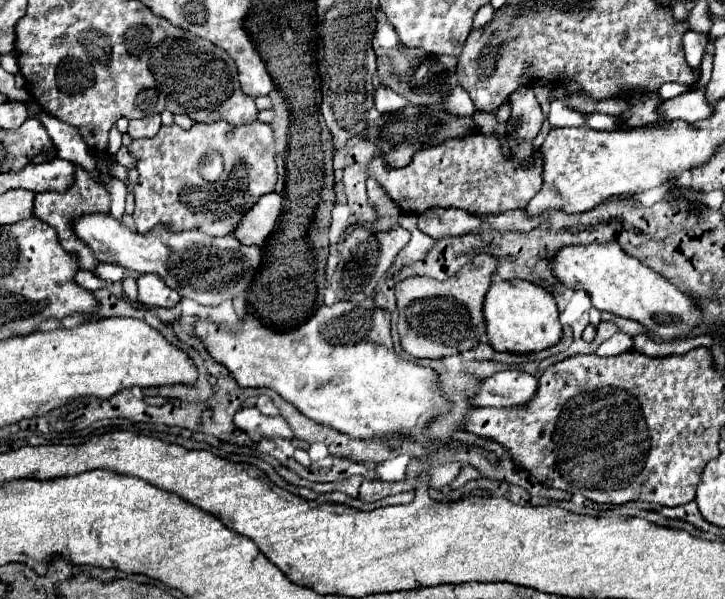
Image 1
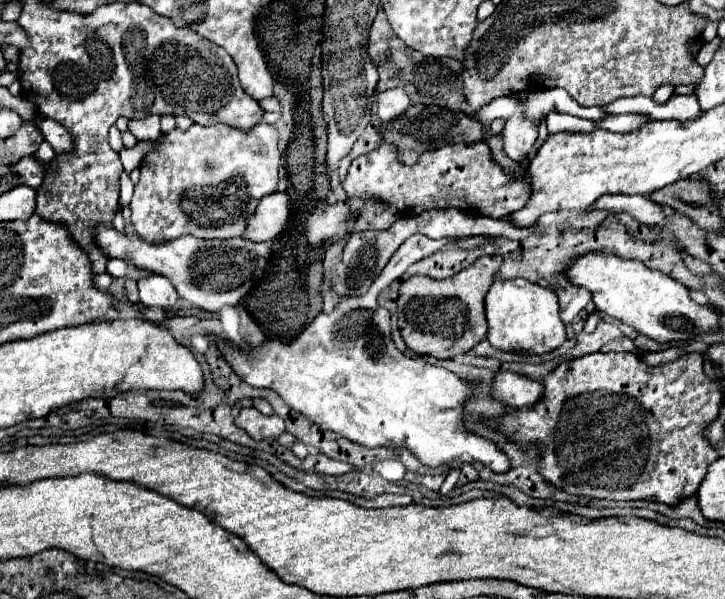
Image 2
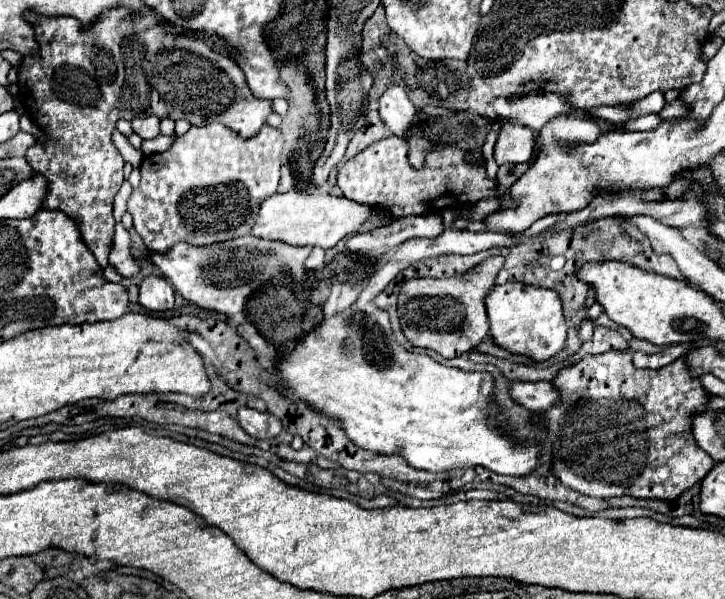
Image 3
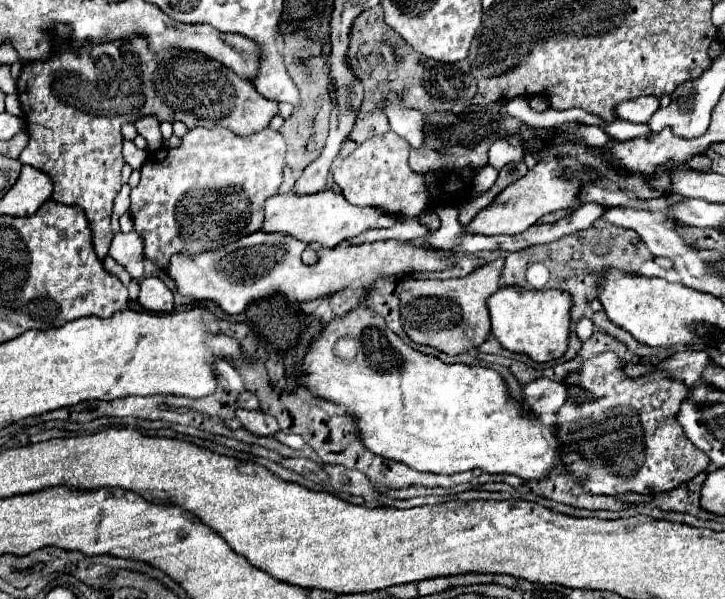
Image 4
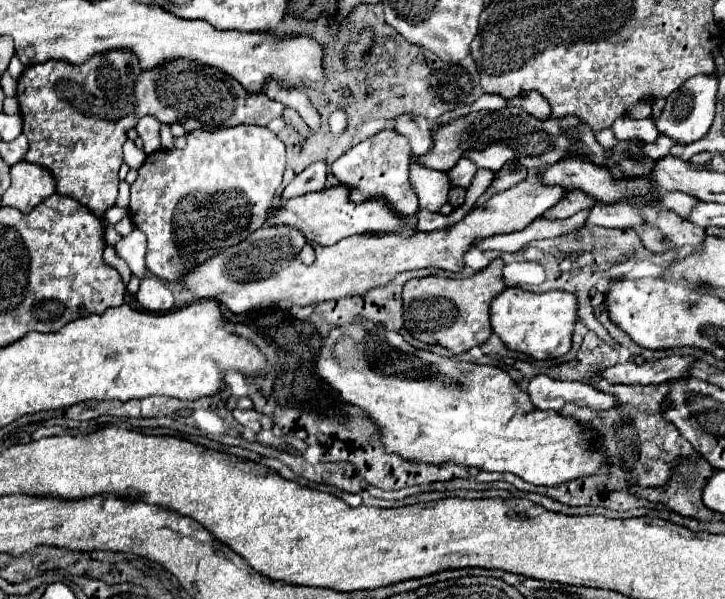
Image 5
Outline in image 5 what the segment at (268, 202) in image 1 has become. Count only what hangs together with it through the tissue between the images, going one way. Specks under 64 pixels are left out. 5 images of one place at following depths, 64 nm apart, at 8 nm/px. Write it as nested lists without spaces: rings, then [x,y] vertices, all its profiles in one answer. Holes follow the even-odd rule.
[[[344,186],[326,188],[322,192],[280,200],[278,206],[268,210],[270,226],[292,226],[300,230],[308,242],[318,242],[322,246],[332,246],[342,238],[364,234],[364,232],[394,232],[400,224],[416,224],[416,216],[400,216],[384,204],[384,200],[368,200],[368,204],[352,204],[348,200],[348,190]]]

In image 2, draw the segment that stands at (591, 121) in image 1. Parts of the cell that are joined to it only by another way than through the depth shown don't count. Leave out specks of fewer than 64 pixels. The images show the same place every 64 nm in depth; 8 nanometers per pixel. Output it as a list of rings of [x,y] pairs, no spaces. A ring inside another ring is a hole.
[[[620,114],[620,116],[606,116],[602,120],[596,120],[596,128],[604,128],[610,132],[630,132],[640,128],[640,124],[646,124],[650,118],[644,114]]]

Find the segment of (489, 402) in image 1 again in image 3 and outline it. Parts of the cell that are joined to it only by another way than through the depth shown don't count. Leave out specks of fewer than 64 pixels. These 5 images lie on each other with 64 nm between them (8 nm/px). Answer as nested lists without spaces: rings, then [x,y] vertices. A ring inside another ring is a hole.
[[[510,380],[508,382],[510,396],[514,402],[520,406],[528,408],[530,412],[546,412],[554,402],[560,400],[560,394],[556,388],[550,386],[550,382],[520,382],[520,380]]]

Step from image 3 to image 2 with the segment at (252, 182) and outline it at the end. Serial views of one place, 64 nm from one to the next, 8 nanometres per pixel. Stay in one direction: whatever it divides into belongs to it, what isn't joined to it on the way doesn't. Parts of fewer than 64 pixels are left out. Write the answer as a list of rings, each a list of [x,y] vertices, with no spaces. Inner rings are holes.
[[[260,122],[248,132],[232,128],[228,124],[212,124],[212,126],[194,124],[186,132],[174,128],[162,134],[158,142],[160,144],[154,150],[144,154],[144,160],[140,164],[140,182],[136,184],[130,202],[132,224],[138,236],[148,242],[154,242],[158,238],[172,240],[184,234],[192,234],[196,238],[242,236],[244,224],[248,222],[248,216],[252,216],[252,212],[256,210],[260,198],[276,190],[280,150],[278,150],[278,132],[270,124]]]

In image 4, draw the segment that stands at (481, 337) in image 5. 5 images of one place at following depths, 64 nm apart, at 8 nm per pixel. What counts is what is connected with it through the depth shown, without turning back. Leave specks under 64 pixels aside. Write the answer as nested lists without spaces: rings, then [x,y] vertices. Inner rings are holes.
[[[496,258],[476,268],[464,278],[454,278],[454,280],[406,278],[400,292],[400,316],[408,338],[416,344],[432,346],[450,356],[478,348],[490,334],[490,316],[488,316],[486,300],[490,294],[498,290],[502,266],[504,266],[504,258]],[[414,302],[416,302],[416,312],[406,312],[406,306],[410,310],[410,304]]]

